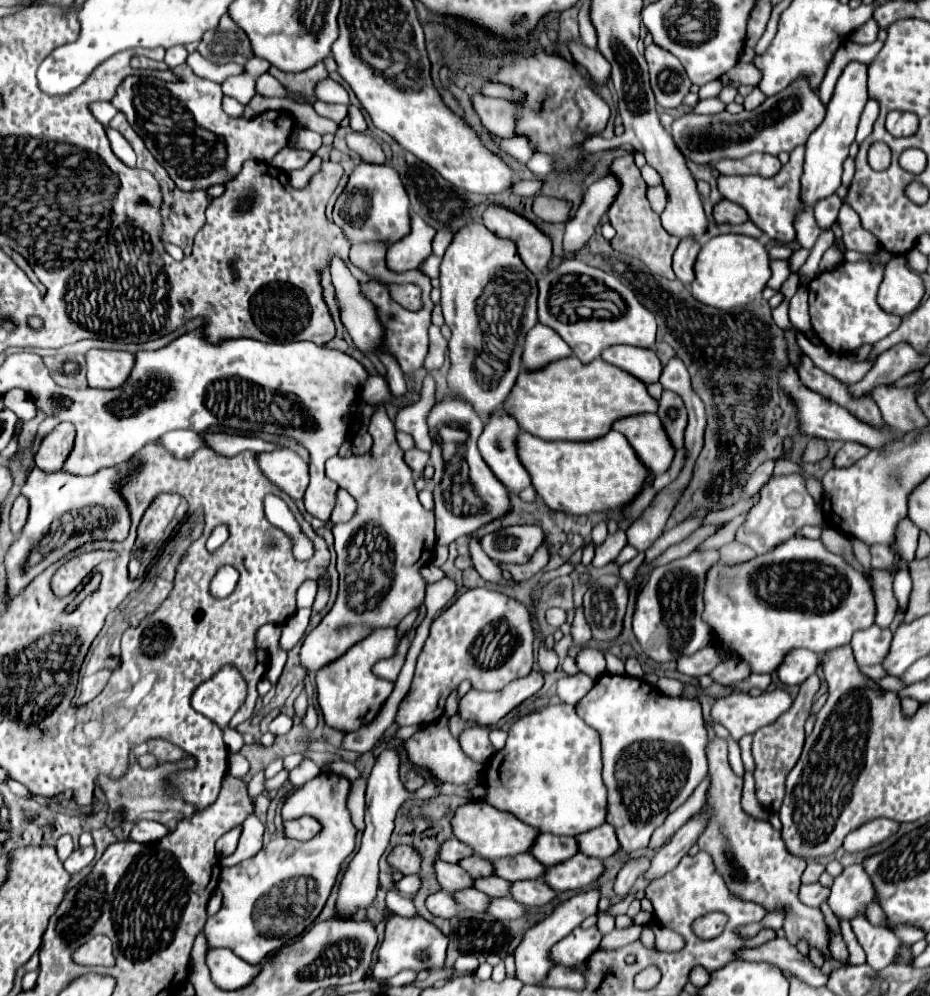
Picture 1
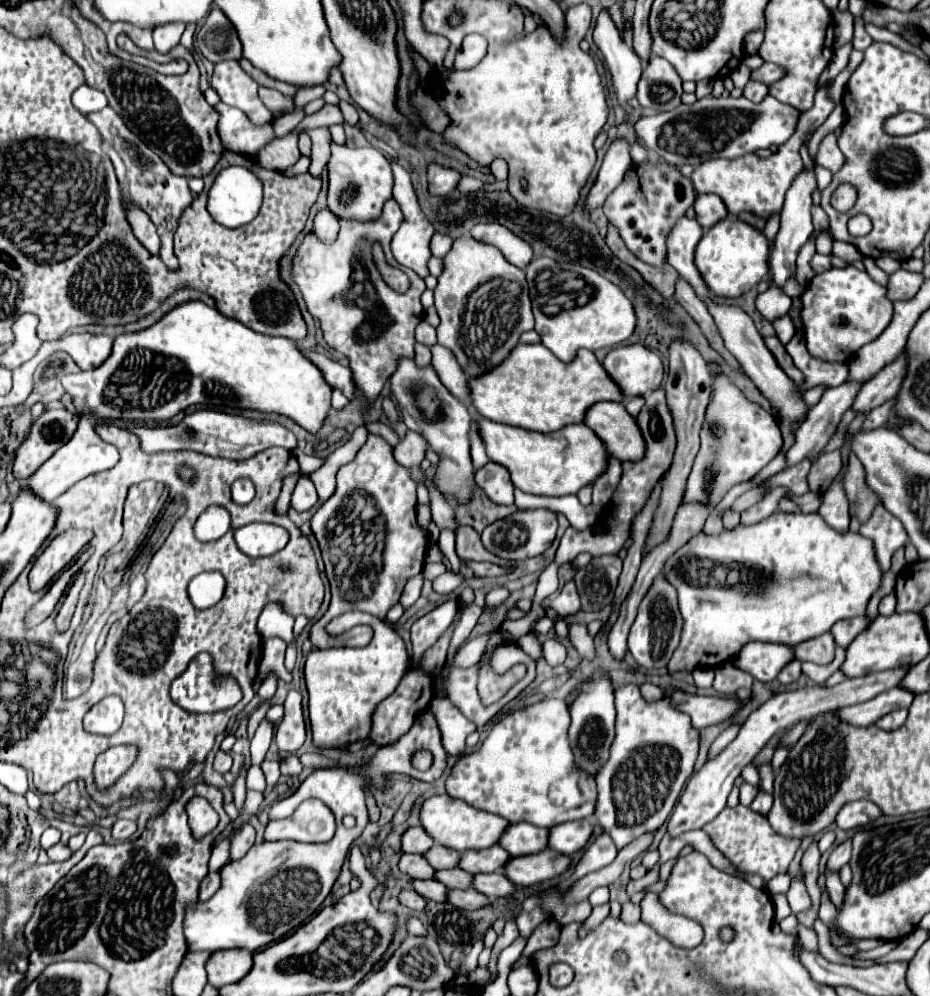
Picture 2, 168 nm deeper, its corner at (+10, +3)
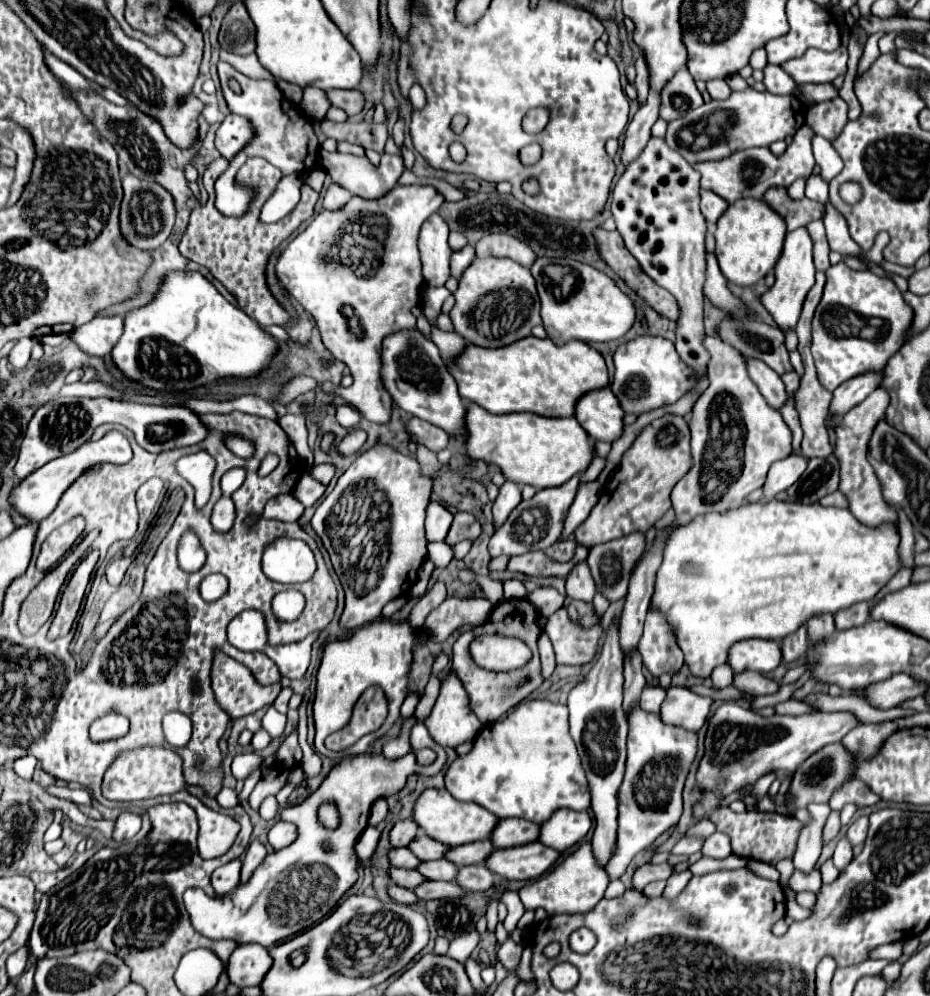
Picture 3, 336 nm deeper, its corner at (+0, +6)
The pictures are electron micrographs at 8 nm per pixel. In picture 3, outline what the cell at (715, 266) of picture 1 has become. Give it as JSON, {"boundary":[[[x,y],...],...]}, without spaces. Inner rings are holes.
{"boundary":[[[736,200],[720,216],[714,238],[716,258],[722,274],[738,286],[752,286],[762,280],[778,262],[786,236],[786,224],[782,216],[772,210],[764,200]]]}

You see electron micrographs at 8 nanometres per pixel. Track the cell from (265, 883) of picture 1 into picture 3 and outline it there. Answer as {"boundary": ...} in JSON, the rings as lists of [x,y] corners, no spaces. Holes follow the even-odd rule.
{"boundary":[[[416,722],[410,730],[410,746],[412,750],[432,748],[436,752],[436,760],[430,766],[420,766],[416,762],[414,752],[406,754],[398,760],[386,760],[384,756],[352,756],[344,758],[336,764],[322,786],[302,804],[288,806],[280,812],[281,819],[294,822],[298,826],[298,838],[282,850],[276,850],[264,858],[264,862],[256,868],[248,884],[240,884],[236,892],[226,894],[224,898],[208,898],[200,888],[188,888],[184,892],[184,906],[188,910],[192,926],[206,938],[212,940],[234,940],[238,944],[262,944],[266,948],[300,934],[302,930],[312,928],[322,918],[326,918],[338,900],[354,886],[358,880],[358,858],[354,852],[354,844],[362,830],[368,826],[370,808],[378,798],[388,798],[396,794],[406,778],[414,774],[436,774],[444,762],[446,752],[440,744],[436,744],[426,726]],[[318,802],[336,802],[340,824],[336,830],[324,828],[318,818]],[[322,844],[330,844],[332,850],[322,850]]]}

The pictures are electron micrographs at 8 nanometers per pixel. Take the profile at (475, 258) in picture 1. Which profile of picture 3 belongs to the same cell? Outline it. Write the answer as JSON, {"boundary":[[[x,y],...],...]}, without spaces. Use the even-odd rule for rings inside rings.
{"boundary":[[[476,258],[462,274],[456,290],[456,304],[450,312],[456,332],[472,344],[498,348],[530,336],[530,330],[542,324],[536,284],[528,268],[510,258]]]}

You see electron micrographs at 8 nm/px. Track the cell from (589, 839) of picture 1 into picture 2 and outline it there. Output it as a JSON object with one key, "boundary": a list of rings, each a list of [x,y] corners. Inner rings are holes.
{"boundary":[[[588,819],[570,821],[570,823],[562,823],[558,827],[552,827],[548,843],[554,851],[572,855],[588,845],[588,841],[592,839],[592,833],[594,833],[594,825]]]}

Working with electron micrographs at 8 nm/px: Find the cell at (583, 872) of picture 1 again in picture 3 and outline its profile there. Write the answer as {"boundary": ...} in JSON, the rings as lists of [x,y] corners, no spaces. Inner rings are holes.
{"boundary":[[[522,844],[516,848],[500,848],[488,856],[486,868],[508,880],[540,878],[556,860],[560,852],[540,844]]]}

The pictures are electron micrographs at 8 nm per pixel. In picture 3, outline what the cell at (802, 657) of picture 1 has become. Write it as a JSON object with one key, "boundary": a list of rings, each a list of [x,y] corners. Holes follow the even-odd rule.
{"boundary":[[[740,640],[740,644],[732,646],[728,652],[728,664],[734,672],[772,672],[778,668],[782,660],[780,642],[778,640]]]}

